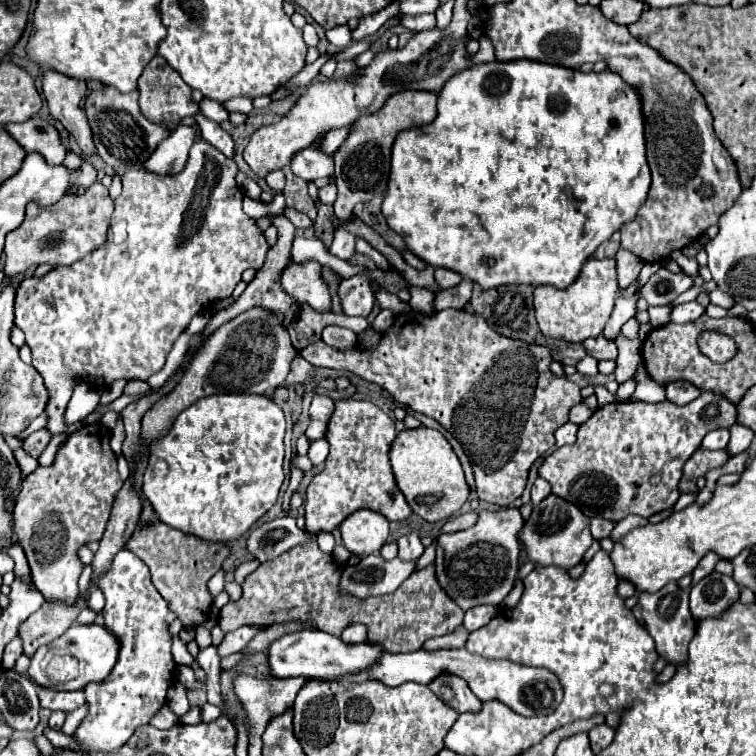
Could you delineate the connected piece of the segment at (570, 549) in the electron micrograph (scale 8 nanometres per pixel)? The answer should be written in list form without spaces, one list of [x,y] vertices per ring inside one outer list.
[[[550,494],[546,500],[542,500],[538,506],[532,508],[532,516],[526,522],[526,526],[520,532],[520,538],[526,546],[528,558],[536,564],[548,566],[548,564],[556,564],[562,568],[572,568],[576,566],[584,552],[588,550],[588,546],[594,542],[592,534],[590,534],[590,518],[584,516],[574,504]]]

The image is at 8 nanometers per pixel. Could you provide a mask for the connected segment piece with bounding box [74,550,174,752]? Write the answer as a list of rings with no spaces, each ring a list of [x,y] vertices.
[[[120,550],[108,572],[94,576],[92,584],[100,588],[106,598],[102,610],[104,626],[120,640],[120,656],[116,668],[108,674],[108,680],[84,688],[90,712],[74,732],[74,738],[90,748],[90,752],[114,752],[128,742],[138,726],[148,724],[156,710],[166,704],[166,690],[174,674],[170,654],[172,636],[164,622],[168,604],[154,588],[148,566],[130,550]]]

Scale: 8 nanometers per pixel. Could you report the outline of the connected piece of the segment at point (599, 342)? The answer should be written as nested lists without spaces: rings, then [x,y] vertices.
[[[604,336],[598,338],[590,338],[584,342],[584,348],[590,356],[594,356],[596,360],[616,360],[618,356],[618,348],[614,342],[606,340]]]

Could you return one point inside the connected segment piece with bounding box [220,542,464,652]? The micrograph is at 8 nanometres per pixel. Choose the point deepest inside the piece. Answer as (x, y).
(302, 585)

